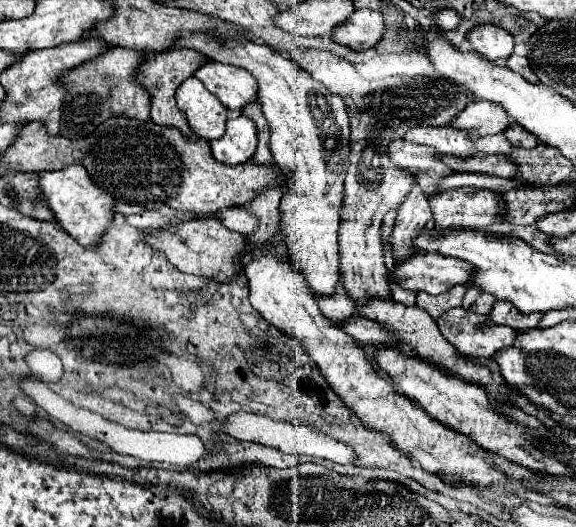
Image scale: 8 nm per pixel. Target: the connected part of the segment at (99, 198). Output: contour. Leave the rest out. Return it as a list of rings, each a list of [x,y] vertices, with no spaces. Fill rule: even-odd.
[[[69,165],[61,171],[41,173],[39,183],[59,225],[69,235],[73,235],[73,239],[77,239],[77,243],[81,243],[83,247],[97,247],[97,243],[101,243],[101,235],[105,233],[105,227],[109,227],[109,223],[117,215],[115,199],[105,191],[101,191],[101,187],[97,187],[97,183],[89,179],[85,167],[81,165]]]

